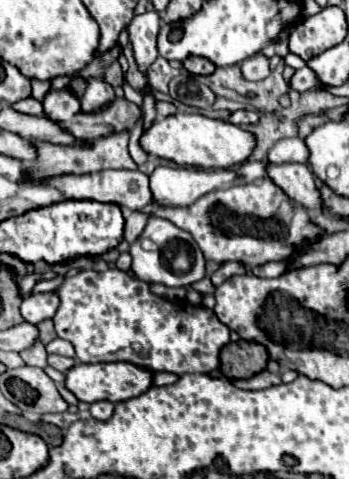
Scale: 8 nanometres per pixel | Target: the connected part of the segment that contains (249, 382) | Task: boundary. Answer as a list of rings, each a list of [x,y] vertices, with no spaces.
[[[264,369],[264,371],[260,371],[258,375],[254,375],[250,379],[244,379],[244,381],[234,379],[230,383],[234,383],[238,389],[266,389],[266,387],[272,387],[272,385],[280,385],[282,379],[280,379],[280,375],[274,375],[274,373]]]

